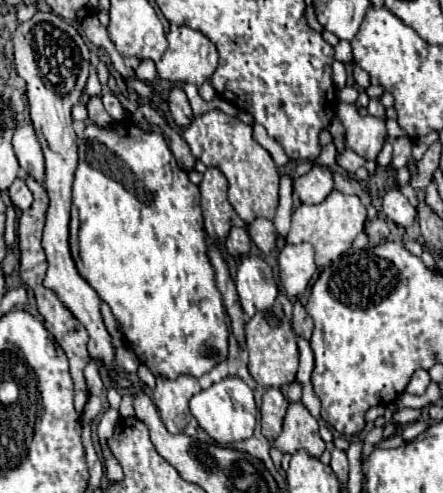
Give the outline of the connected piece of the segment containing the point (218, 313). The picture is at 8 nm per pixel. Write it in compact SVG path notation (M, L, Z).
M122 120L113 126L101 128L97 124L89 124L83 132L83 138L77 140L79 146L79 164L75 170L75 180L73 180L73 208L71 208L71 246L77 256L75 264L79 274L95 288L99 298L109 304L115 320L121 324L121 330L125 334L127 344L133 348L137 358L143 358L141 362L149 366L155 376L165 376L165 378L177 378L181 374L189 374L199 378L201 374L209 372L213 366L219 362L227 360L227 322L225 322L225 308L221 294L215 286L215 270L207 258L207 244L205 244L205 230L203 230L203 218L201 218L201 208L199 208L199 188L191 184L189 176L185 170L181 170L161 134L155 132L145 132L131 120Z

